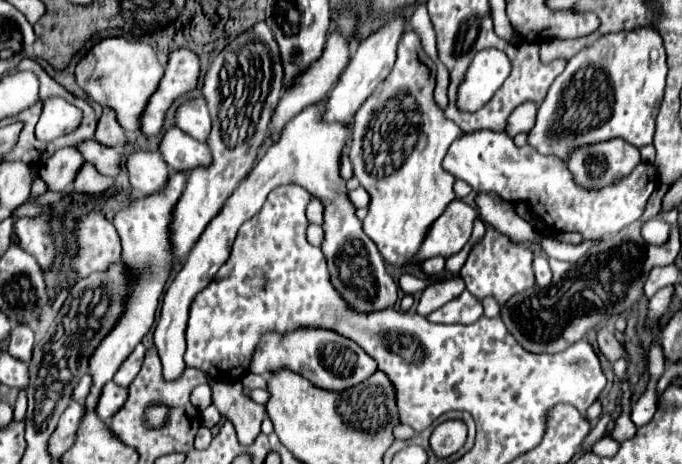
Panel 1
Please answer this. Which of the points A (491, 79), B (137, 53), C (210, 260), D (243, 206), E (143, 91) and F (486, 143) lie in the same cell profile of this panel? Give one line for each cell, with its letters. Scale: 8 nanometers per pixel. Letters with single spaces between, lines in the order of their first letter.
A
B E
C D
F

